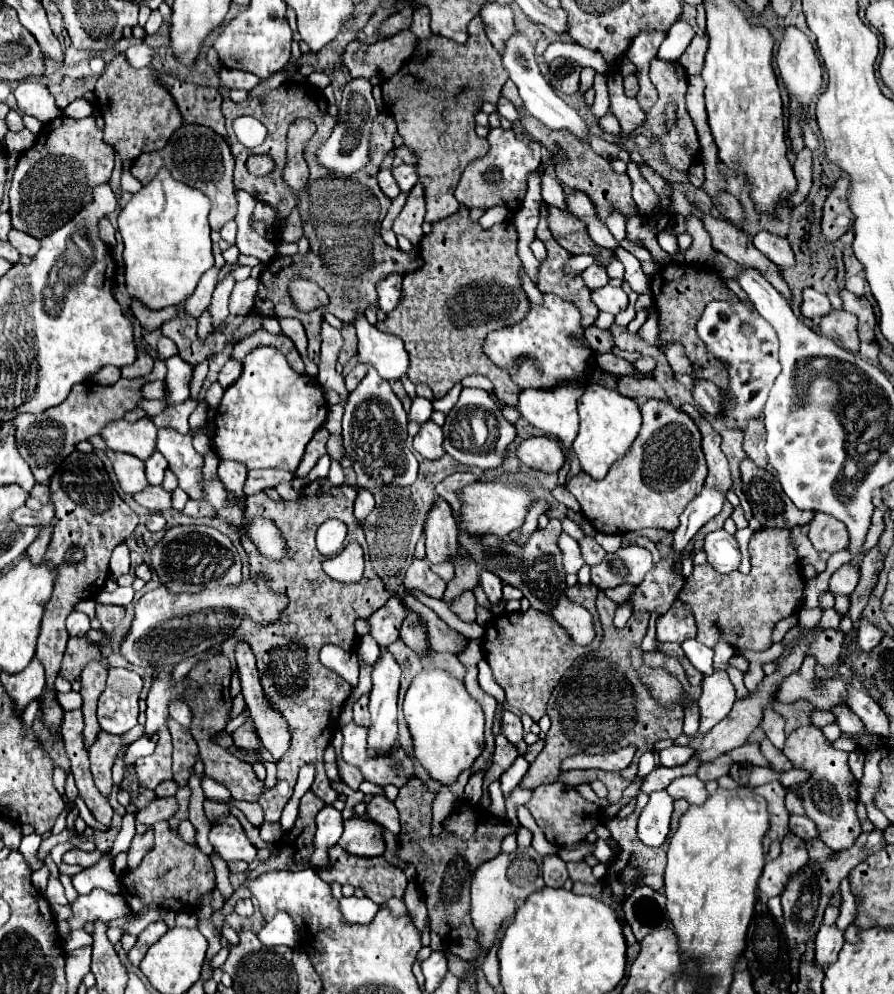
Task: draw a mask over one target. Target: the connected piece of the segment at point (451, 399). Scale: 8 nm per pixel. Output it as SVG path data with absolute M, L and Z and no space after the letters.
M456 385L446 397L442 397L442 399L434 399L434 401L432 401L434 409L436 409L436 411L442 411L442 413L448 413L448 411L454 407L454 403L458 401L460 391L462 391L462 385Z

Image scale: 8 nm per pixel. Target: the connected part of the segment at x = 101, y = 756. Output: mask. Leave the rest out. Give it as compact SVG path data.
M130 729L122 735L112 735L106 731L100 731L96 741L90 747L90 767L94 775L94 783L98 791L106 797L112 791L112 765L118 757L118 753L130 743L134 743L138 737L142 737L144 729Z

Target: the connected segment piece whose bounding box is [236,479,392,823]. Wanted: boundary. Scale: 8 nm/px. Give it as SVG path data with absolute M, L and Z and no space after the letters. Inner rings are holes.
M316 479L308 483L306 487L300 489L300 499L296 501L284 501L284 499L272 501L268 499L266 493L256 493L246 497L246 507L250 515L266 515L274 519L274 523L282 527L282 533L286 535L286 541L288 541L288 555L284 563L278 563L278 565L288 567L288 573L290 573L288 581L280 585L280 589L286 591L290 603L282 611L280 621L270 625L258 625L250 619L244 619L244 623L236 629L238 639L244 639L256 655L260 683L268 705L276 709L282 715L282 719L286 719L288 731L290 731L290 749L278 761L278 783L272 789L264 787L260 799L256 801L264 811L264 821L268 823L276 823L280 819L280 813L286 801L292 797L298 771L302 765L308 765L308 763L316 767L312 791L326 805L334 805L338 801L338 791L330 787L322 757L334 735L332 731L338 729L342 703L350 697L352 685L342 677L338 677L336 673L328 671L324 665L320 665L318 651L324 643L334 643L334 645L352 649L352 645L356 643L354 621L358 617L362 619L370 617L392 597L392 593L386 591L382 579L378 577L372 563L368 561L370 555L366 553L368 547L366 547L364 531L352 515L354 499L356 499L356 489L352 485L348 483L332 485L330 479ZM328 519L338 519L346 523L348 525L346 541L358 539L358 543L364 549L366 569L358 583L336 581L330 575L326 575L322 569L322 563L330 557L318 553L314 535L316 535L316 529ZM328 729L330 729L330 735L328 735Z

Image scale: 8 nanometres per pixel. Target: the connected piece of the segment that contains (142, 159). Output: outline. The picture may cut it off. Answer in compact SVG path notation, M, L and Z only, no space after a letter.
M184 123L182 127L178 127L178 131L174 131L174 135L170 137L170 141L164 149L142 153L140 157L136 157L130 171L142 185L146 185L158 173L158 167L164 167L164 165L172 171L172 175L178 181L200 189L212 201L212 211L210 211L212 231L220 231L222 225L226 225L230 219L234 219L236 205L238 205L236 197L234 197L234 183L232 183L234 157L230 153L228 143L216 131L202 127L202 125Z

